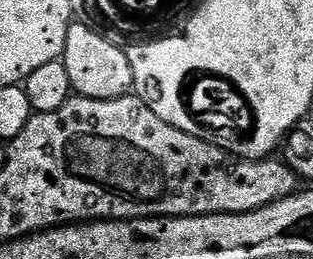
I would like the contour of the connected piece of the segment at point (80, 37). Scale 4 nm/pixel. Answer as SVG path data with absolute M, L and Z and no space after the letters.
M73 23L67 32L61 60L69 71L69 83L80 97L89 99L121 99L132 92L135 67L129 63L127 49L114 46L102 32L90 29L85 23Z

